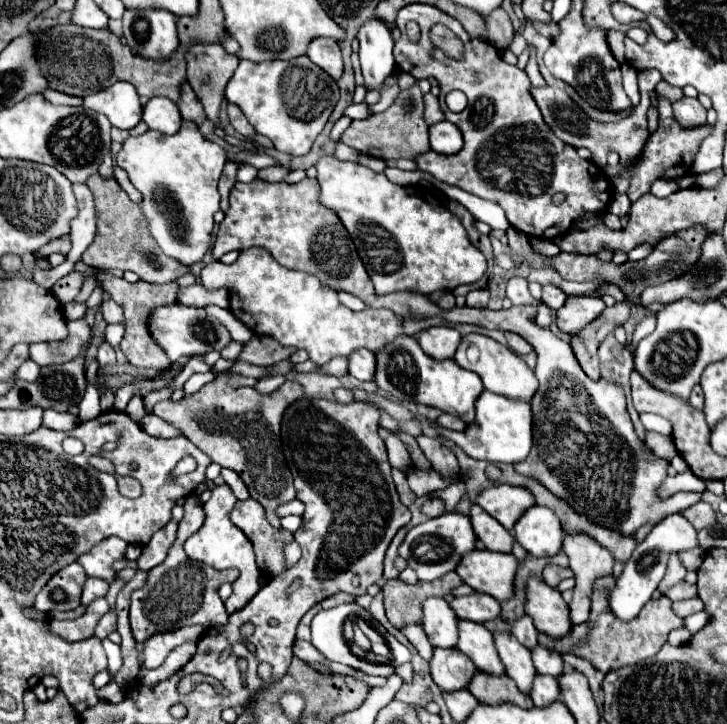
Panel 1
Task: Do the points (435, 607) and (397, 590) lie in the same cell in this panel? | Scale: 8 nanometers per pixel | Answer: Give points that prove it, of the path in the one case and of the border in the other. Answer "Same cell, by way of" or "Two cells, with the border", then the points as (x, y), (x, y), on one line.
Two cells, with the border (421, 625), (421, 619), (423, 619), (422, 608), (425, 599), (433, 597), (444, 597)

